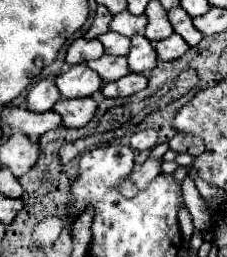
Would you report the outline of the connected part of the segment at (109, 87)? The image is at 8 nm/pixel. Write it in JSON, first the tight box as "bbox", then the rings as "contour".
{"bbox":[100,73,148,97],"contour":[[[128,73],[126,77],[122,77],[118,81],[104,83],[100,93],[104,97],[128,97],[128,95],[142,91],[146,85],[148,85],[148,79],[142,73]]]}

